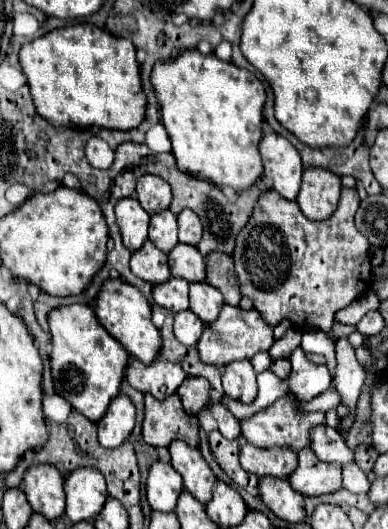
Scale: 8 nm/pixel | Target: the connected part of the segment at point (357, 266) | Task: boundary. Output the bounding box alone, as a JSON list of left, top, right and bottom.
[232,188,370,332]

